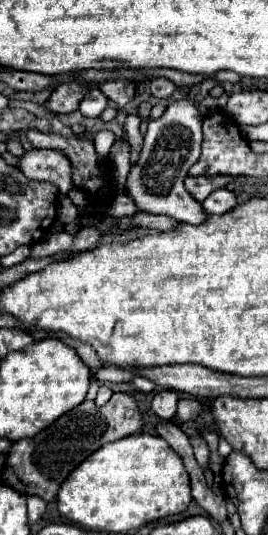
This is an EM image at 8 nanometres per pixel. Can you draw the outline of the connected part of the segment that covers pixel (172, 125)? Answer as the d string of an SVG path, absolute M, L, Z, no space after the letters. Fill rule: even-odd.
M192 98L174 100L166 106L164 114L156 120L148 118L148 130L144 134L144 144L138 162L130 168L124 192L136 202L140 212L164 214L178 222L198 224L204 222L206 212L202 206L184 190L184 178L188 168L200 158L202 144L202 112Z

